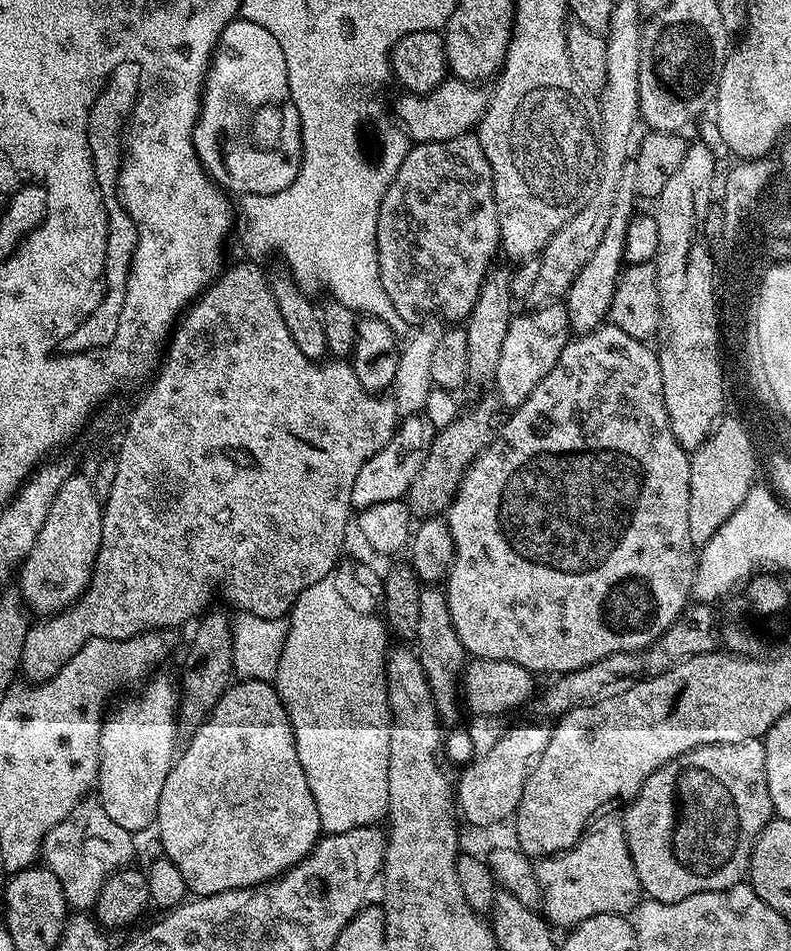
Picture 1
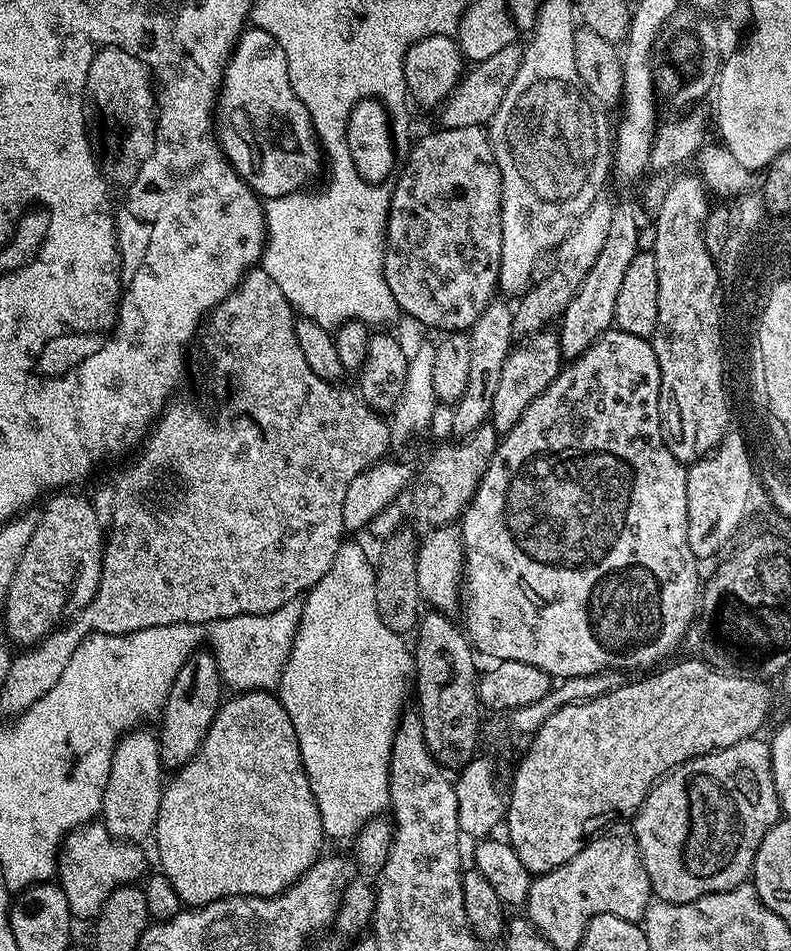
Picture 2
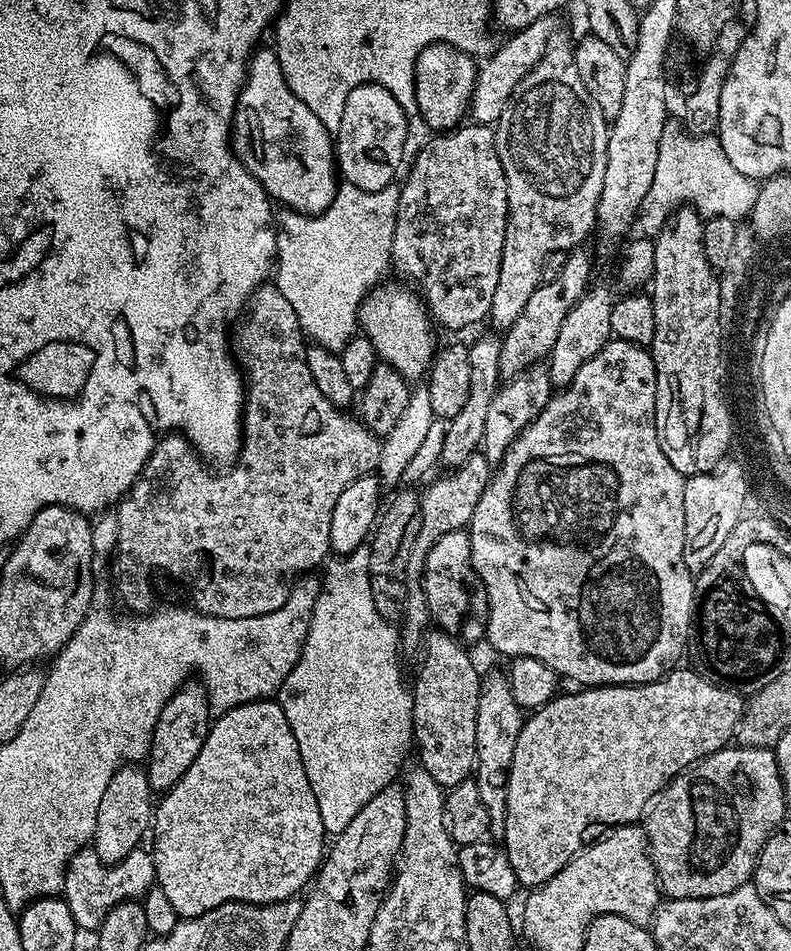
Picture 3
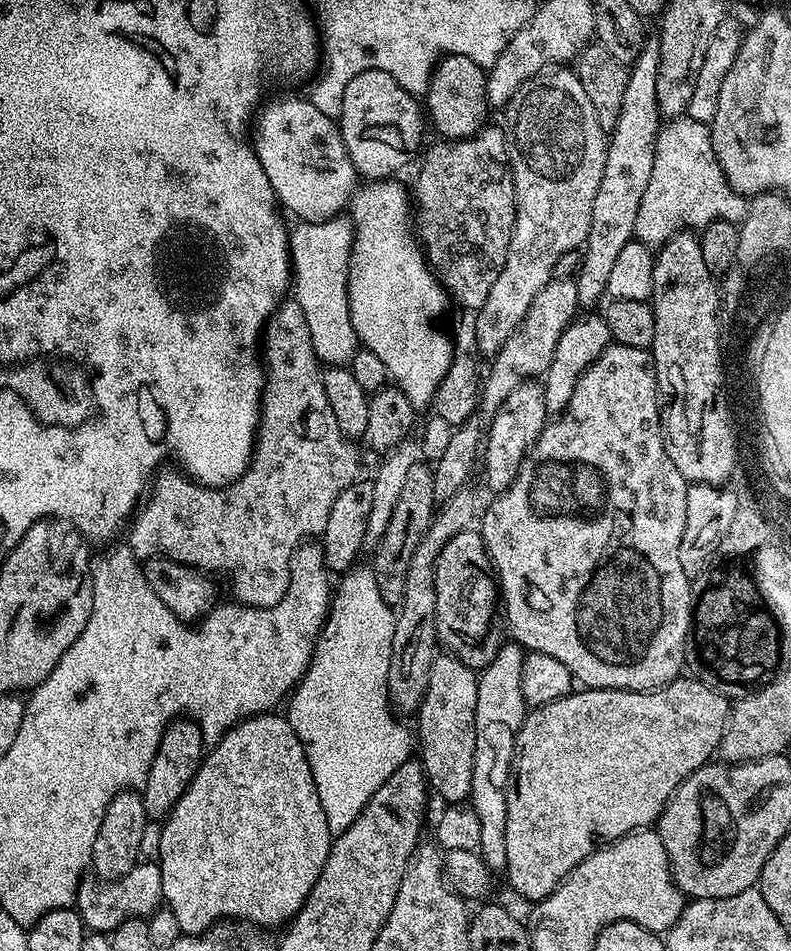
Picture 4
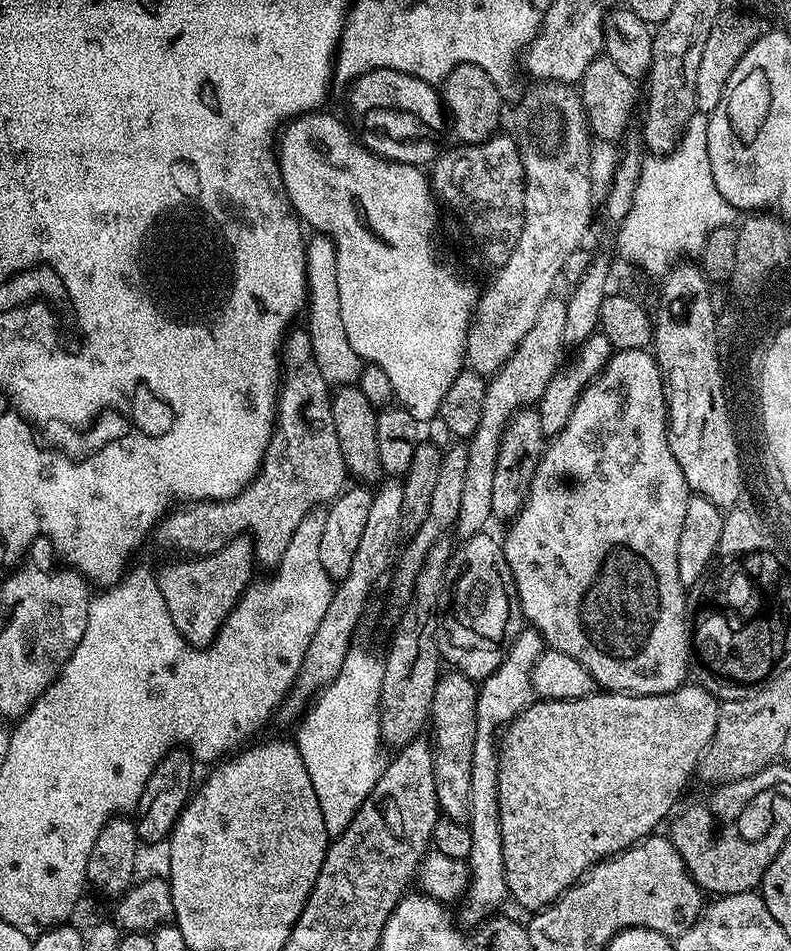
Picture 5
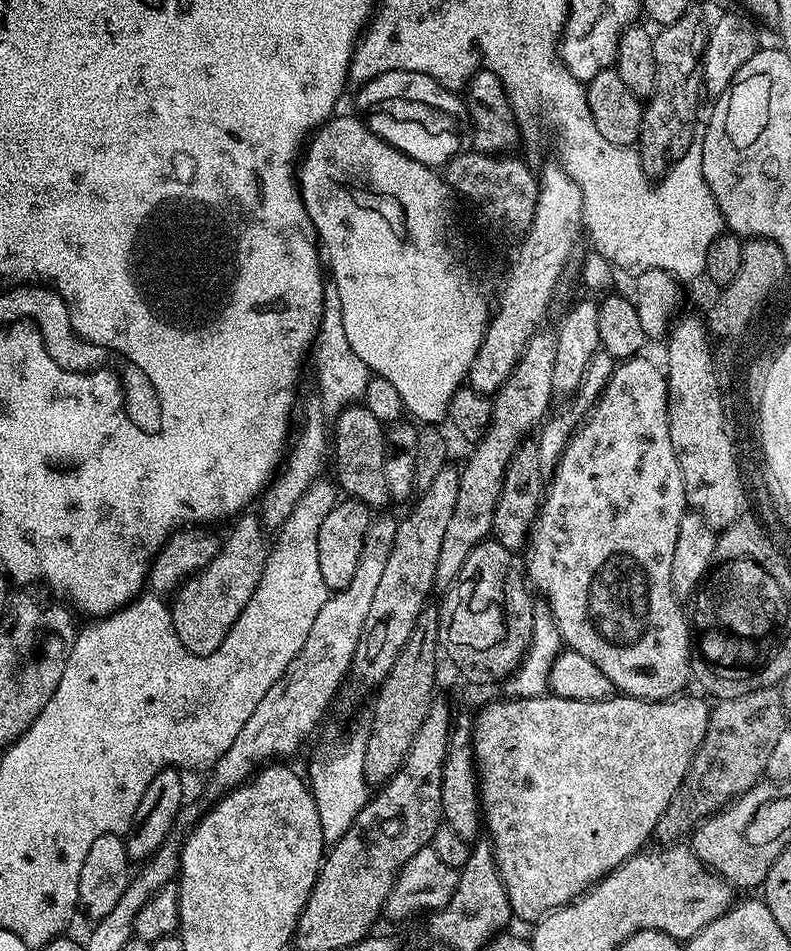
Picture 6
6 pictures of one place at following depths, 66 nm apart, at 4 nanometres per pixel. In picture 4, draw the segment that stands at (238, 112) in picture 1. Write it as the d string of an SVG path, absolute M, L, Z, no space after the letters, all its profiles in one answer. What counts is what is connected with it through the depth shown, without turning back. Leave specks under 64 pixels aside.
M308 98L280 100L262 112L259 113L260 125L257 128L255 125L254 128L254 147L266 178L270 178L270 186L277 201L285 209L288 207L300 222L327 222L339 217L339 212L347 206L348 199L352 196L352 187L358 181L356 167L350 162L348 151L342 142L339 123L333 117L322 114L322 110L318 110L318 106L314 106Z

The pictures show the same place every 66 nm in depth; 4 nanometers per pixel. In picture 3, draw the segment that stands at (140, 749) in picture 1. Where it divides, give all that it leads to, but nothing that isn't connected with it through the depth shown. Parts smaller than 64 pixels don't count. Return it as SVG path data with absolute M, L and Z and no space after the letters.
M125 766L114 774L106 794L102 794L102 806L98 806L98 822L94 847L98 858L106 865L118 864L131 852L141 847L140 839L149 835L154 824L154 793L148 785L148 773L136 766Z

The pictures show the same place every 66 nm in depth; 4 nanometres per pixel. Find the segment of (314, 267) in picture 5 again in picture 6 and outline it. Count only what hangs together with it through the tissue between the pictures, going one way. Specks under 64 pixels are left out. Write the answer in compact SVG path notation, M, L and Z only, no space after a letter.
M328 290L324 293L324 313L320 319L320 329L316 332L314 356L315 352L316 384L320 387L318 403L324 409L325 417L335 418L338 414L342 414L344 408L348 408L352 404L359 404L363 401L364 395L366 394L366 386L372 381L374 375L366 366L366 362L362 362L362 358L358 358L358 354L354 354L354 350L350 346L350 341L346 339L346 326L342 326L342 302L338 298L335 290Z

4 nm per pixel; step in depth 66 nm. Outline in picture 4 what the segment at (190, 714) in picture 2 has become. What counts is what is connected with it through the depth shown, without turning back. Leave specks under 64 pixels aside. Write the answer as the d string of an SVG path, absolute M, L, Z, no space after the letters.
M177 718L164 729L158 742L158 750L154 754L154 762L150 762L150 774L142 789L144 809L149 821L160 822L172 811L172 807L182 798L182 794L192 781L192 776L200 768L200 762L206 755L206 741L195 721Z

